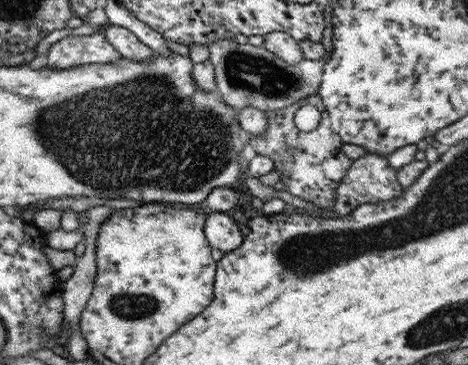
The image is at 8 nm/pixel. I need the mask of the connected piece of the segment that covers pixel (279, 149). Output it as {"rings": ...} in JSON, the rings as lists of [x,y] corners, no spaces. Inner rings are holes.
{"rings":[[[318,92],[298,100],[295,105],[275,111],[266,111],[265,120],[268,123],[265,133],[254,135],[250,139],[251,147],[261,155],[272,157],[274,171],[280,173],[280,179],[286,185],[286,191],[310,201],[317,207],[330,207],[336,201],[336,189],[340,181],[350,169],[352,160],[342,152],[344,142],[331,128],[325,106]],[[313,105],[323,114],[323,120],[316,129],[309,132],[300,131],[293,121],[293,115],[299,106]]]}

